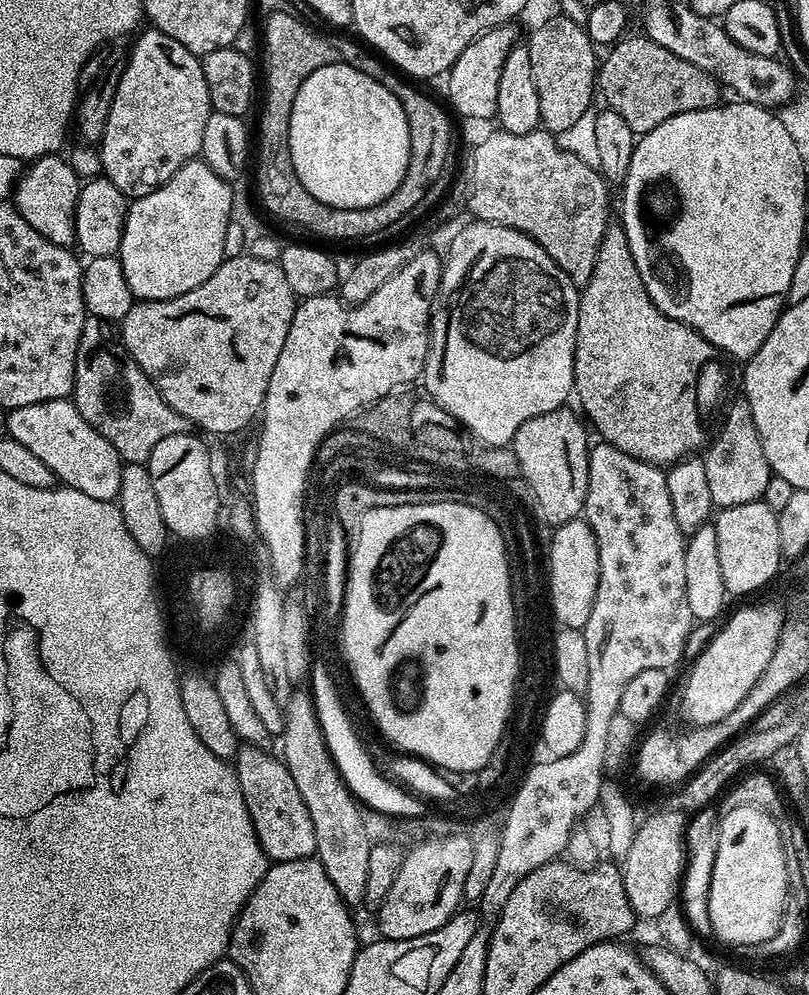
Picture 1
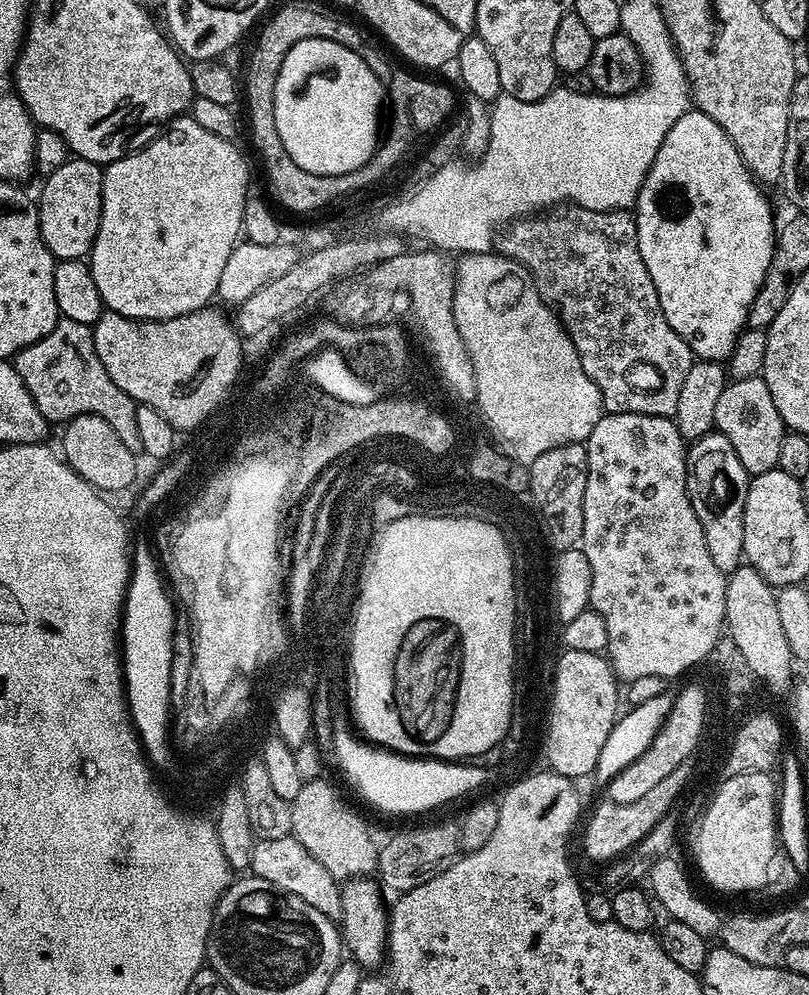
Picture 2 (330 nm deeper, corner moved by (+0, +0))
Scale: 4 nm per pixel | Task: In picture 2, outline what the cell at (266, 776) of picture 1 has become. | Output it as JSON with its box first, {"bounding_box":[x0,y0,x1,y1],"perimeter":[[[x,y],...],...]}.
{"bounding_box":[250,834,342,922],"perimeter":[[[289,834],[286,838],[256,840],[252,850],[250,872],[251,875],[270,882],[270,886],[274,886],[280,892],[288,892],[292,896],[302,898],[306,906],[314,906],[314,910],[320,910],[333,922],[339,921],[342,908],[341,885],[328,873],[326,866],[322,866],[322,862],[318,862],[318,858],[314,858],[314,854],[310,854],[310,850],[306,850],[306,846],[302,846],[302,842],[298,842],[295,836]]]}

